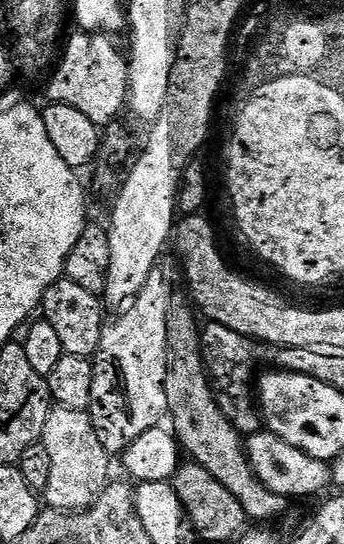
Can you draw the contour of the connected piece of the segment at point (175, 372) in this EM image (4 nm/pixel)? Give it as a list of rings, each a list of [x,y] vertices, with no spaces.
[[[182,294],[176,295],[170,304],[167,323],[169,332],[167,333],[166,402],[170,423],[173,422],[173,424],[171,423],[172,431],[180,441],[180,447],[186,452],[186,455],[188,452],[193,457],[190,459],[205,467],[217,481],[225,484],[225,488],[229,488],[229,492],[233,492],[233,496],[237,496],[248,519],[271,520],[267,518],[275,518],[278,514],[286,512],[287,506],[289,506],[288,499],[283,498],[280,494],[274,494],[255,477],[251,461],[247,458],[244,439],[236,430],[235,425],[227,418],[226,411],[218,402],[214,389],[211,387],[211,381],[203,363],[201,328],[199,323],[197,324],[194,313],[196,314],[196,311],[186,295],[184,297]]]

